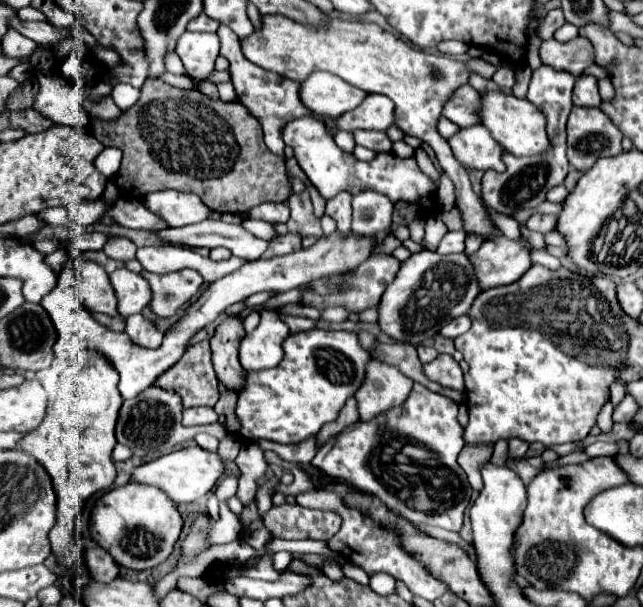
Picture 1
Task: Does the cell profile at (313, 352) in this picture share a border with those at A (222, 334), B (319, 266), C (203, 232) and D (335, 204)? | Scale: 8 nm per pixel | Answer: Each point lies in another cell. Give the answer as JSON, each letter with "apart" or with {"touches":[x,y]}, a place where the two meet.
{"A":{"touches":[243,384]},"B":"apart","C":"apart","D":"apart"}

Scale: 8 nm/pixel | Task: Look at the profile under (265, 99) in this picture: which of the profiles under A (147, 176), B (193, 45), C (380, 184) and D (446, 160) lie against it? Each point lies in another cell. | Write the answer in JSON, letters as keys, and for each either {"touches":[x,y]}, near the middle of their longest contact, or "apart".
{"A":{"touches":[261,128]},"B":{"touches":[219,42]},"C":{"touches":[287,122]},"D":{"touches":[265,68]}}

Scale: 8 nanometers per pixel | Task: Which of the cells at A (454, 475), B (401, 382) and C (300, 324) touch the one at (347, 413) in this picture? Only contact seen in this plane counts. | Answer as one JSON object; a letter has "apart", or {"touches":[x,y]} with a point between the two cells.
{"A":{"touches":[337,434]},"B":{"touches":[356,408]},"C":"apart"}

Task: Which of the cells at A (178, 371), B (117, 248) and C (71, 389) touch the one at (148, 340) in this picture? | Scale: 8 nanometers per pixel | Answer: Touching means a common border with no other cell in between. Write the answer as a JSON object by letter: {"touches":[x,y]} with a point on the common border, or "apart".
{"A":"apart","B":"apart","C":"apart"}

